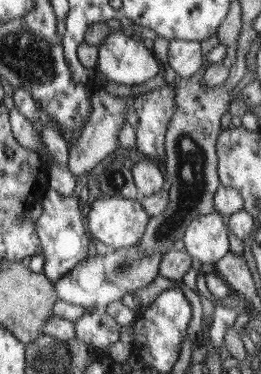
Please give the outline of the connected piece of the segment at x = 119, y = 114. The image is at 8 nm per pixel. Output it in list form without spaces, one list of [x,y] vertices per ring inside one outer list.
[[[98,87],[95,91],[91,91],[89,101],[92,102],[92,113],[84,124],[78,141],[75,142],[74,146],[69,146],[67,166],[75,176],[81,176],[81,174],[91,171],[92,168],[95,168],[97,164],[117,150],[119,130],[125,122],[124,116],[131,110],[131,106],[126,100],[127,98],[119,98],[107,93],[103,88]]]

